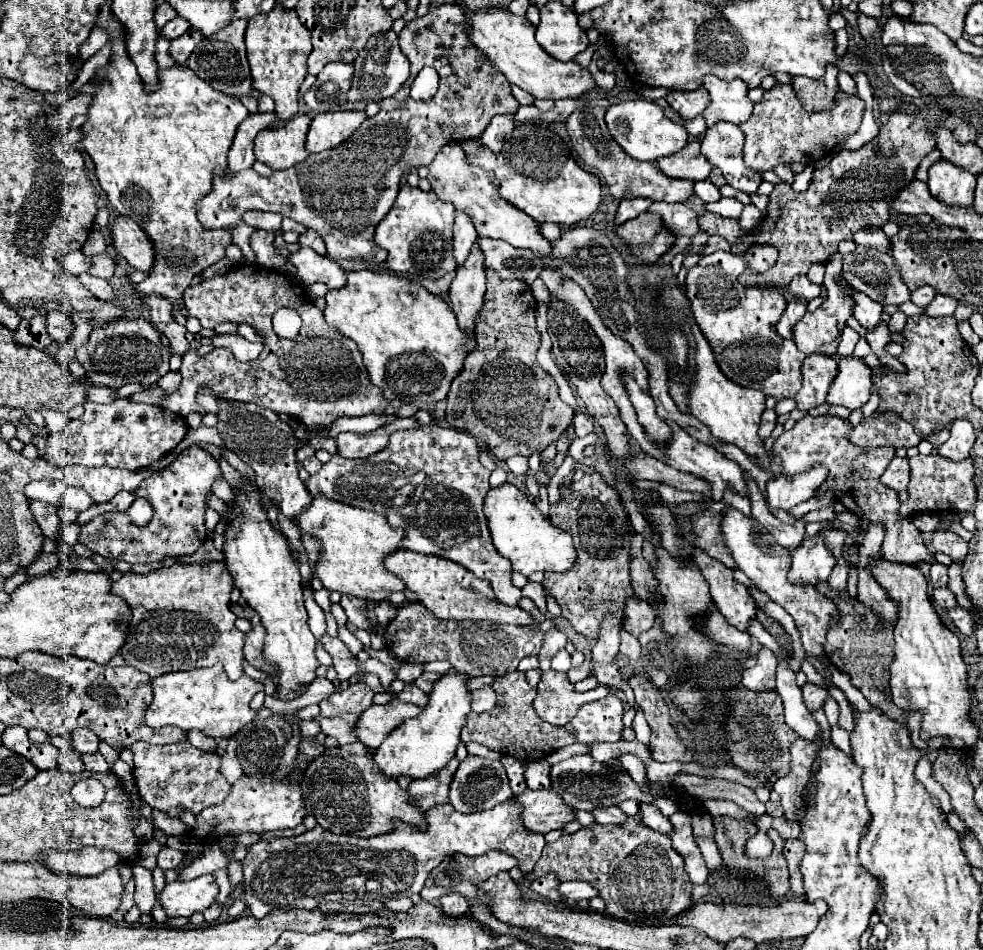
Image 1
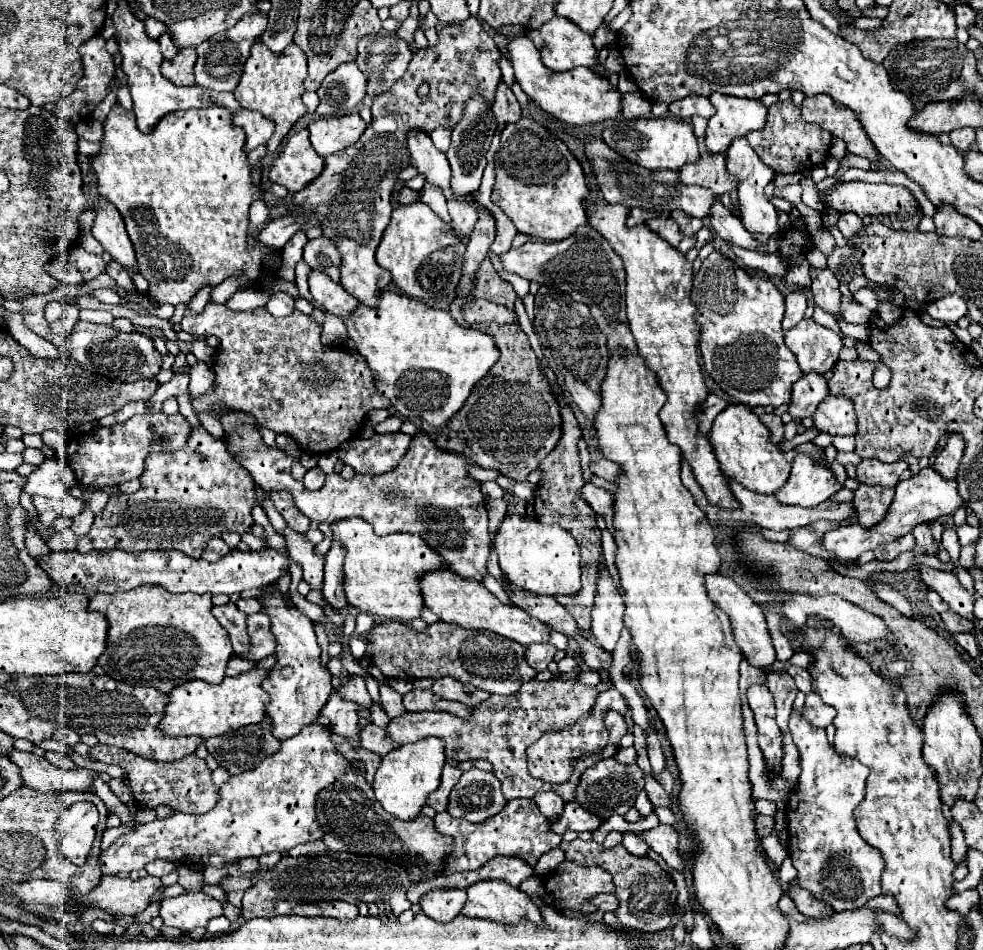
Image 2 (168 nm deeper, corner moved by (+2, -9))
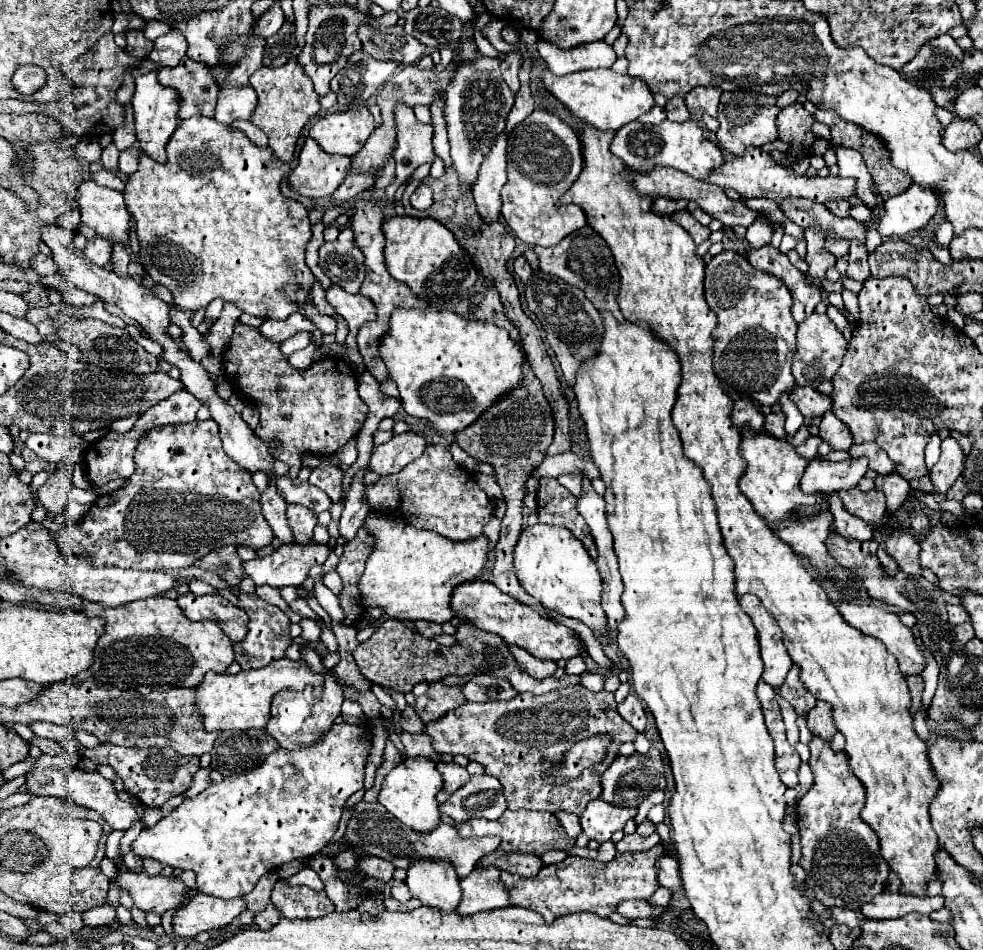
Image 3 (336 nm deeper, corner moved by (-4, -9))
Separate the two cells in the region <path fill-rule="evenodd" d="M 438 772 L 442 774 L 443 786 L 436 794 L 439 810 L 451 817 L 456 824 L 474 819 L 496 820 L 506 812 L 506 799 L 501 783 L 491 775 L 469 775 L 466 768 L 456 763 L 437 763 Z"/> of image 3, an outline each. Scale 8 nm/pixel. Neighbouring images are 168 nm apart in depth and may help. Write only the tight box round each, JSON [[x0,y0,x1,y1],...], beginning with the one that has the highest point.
[[436,763,471,804],[439,774,507,824]]

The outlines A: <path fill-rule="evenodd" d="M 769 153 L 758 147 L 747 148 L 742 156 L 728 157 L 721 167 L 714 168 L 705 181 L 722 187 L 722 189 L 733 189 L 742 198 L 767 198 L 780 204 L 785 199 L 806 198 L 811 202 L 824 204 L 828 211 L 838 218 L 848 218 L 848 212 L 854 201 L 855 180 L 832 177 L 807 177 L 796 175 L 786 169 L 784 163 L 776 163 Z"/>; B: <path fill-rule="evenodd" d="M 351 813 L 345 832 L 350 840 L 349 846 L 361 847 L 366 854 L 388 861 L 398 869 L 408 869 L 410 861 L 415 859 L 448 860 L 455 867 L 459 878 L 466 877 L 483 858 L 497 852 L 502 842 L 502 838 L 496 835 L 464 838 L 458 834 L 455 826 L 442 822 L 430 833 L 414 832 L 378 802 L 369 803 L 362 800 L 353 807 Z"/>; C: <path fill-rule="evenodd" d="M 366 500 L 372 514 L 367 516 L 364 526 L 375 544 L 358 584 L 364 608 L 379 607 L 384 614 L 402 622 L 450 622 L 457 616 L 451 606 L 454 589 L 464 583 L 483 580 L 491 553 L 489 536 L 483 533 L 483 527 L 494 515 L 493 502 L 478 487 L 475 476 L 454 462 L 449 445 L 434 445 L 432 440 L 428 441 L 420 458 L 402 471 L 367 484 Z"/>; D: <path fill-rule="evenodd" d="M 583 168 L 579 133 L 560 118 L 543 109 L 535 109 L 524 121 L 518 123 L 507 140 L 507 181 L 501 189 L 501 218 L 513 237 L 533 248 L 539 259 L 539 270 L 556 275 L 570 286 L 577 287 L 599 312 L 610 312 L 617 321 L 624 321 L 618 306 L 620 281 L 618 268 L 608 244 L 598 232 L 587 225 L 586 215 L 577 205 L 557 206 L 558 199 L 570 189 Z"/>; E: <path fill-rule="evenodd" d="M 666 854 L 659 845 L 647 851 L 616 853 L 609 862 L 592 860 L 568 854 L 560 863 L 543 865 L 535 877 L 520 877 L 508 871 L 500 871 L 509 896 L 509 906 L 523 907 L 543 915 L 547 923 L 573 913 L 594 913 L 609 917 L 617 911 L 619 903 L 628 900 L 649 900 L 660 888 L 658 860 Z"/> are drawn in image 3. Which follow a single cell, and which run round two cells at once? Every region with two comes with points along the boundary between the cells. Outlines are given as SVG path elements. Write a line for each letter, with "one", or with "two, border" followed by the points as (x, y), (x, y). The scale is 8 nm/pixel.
A: two, border (851, 201), (848, 199), (830, 199), (823, 203)
B: one
C: two, border (372, 514), (396, 516), (416, 528), (433, 530), (454, 540), (474, 538), (482, 532)
D: two, border (586, 225), (573, 230), (556, 244), (537, 245), (533, 248)
E: one

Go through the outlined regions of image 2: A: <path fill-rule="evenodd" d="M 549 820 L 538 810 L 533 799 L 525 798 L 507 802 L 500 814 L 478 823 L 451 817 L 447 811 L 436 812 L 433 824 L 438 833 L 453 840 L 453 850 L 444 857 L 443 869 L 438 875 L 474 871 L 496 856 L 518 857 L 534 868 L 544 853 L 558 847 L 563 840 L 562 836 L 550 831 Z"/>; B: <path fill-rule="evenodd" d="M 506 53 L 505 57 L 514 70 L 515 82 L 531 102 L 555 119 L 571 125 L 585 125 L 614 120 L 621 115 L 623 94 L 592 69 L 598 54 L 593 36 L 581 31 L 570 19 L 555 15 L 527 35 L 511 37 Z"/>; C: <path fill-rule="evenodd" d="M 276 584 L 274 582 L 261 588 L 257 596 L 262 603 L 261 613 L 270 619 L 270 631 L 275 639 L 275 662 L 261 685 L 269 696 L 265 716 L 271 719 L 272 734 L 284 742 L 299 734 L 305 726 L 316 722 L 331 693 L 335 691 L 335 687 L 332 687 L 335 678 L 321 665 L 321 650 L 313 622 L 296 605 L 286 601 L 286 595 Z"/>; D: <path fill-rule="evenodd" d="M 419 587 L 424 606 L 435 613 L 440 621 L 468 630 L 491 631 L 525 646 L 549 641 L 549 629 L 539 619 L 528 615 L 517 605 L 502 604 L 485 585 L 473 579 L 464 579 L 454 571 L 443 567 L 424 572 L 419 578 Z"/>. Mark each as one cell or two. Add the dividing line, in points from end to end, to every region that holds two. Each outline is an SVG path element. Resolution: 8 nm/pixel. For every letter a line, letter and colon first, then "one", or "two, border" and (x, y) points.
A: one
B: two, border (525, 35), (533, 42), (541, 61), (552, 70), (567, 70), (581, 65), (591, 68)
C: one
D: one

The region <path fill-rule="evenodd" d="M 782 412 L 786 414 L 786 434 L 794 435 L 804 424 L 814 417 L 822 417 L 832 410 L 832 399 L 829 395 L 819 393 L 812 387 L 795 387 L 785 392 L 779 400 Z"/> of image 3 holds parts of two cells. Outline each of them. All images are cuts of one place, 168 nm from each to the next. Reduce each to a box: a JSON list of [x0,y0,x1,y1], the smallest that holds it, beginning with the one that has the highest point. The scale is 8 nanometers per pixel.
[[789,387,832,422],[779,392,807,435]]

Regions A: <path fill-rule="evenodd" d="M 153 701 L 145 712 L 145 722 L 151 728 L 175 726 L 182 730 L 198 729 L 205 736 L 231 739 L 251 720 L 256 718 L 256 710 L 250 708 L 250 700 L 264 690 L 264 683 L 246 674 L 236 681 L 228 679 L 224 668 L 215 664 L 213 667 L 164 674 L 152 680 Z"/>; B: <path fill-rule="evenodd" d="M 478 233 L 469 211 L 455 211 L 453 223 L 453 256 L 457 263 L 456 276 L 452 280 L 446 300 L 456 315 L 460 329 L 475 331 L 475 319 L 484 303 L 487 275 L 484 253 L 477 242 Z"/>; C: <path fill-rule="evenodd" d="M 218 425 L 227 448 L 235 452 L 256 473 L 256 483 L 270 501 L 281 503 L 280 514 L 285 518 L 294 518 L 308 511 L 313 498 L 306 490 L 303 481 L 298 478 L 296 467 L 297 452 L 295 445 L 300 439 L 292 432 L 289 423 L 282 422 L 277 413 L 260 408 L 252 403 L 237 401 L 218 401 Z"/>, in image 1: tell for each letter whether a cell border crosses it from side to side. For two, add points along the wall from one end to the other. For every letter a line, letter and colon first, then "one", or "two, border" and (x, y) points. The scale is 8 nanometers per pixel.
A: one
B: two, border (476, 242), (471, 246), (465, 260), (457, 264)
C: one

